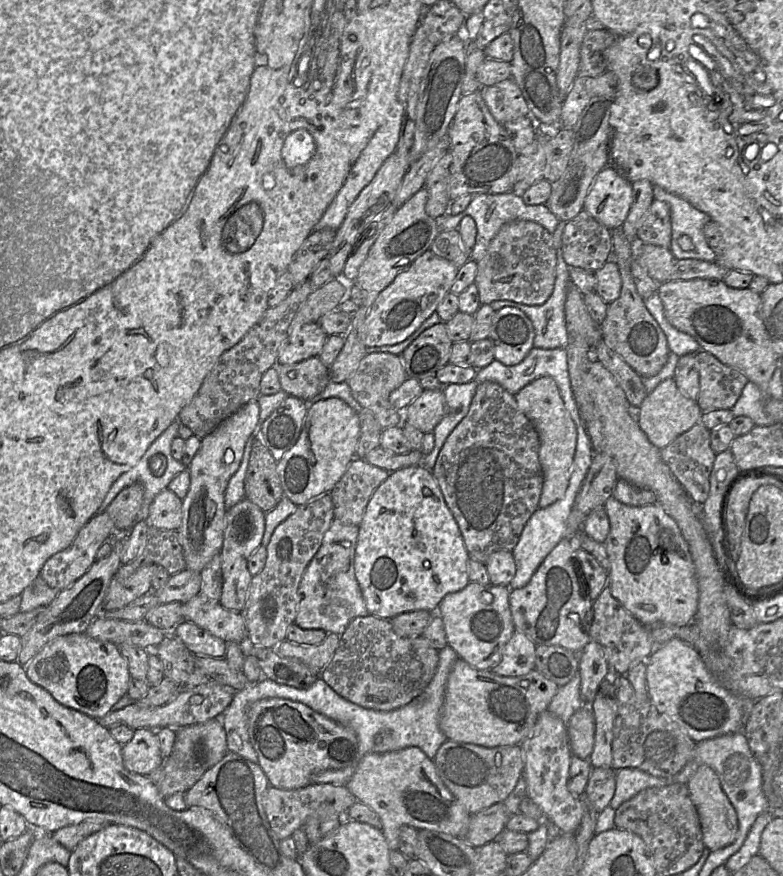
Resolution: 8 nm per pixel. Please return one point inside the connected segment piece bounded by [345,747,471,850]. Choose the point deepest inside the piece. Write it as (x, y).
(403, 787)

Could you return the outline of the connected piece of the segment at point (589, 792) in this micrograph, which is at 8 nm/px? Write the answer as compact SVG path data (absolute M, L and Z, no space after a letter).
M611 767L593 768L585 787L584 795L596 812L601 813L609 806L615 793L616 771Z

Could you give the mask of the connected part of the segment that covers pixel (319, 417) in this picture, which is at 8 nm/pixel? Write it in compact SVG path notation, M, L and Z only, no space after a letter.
M331 397L310 402L296 444L277 463L284 496L296 505L330 493L356 457L360 437L358 413L345 401Z

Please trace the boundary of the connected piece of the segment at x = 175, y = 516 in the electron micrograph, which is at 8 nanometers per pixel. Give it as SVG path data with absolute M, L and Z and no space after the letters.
M162 490L150 505L148 523L163 530L178 530L182 522L182 504L183 500L171 490Z

